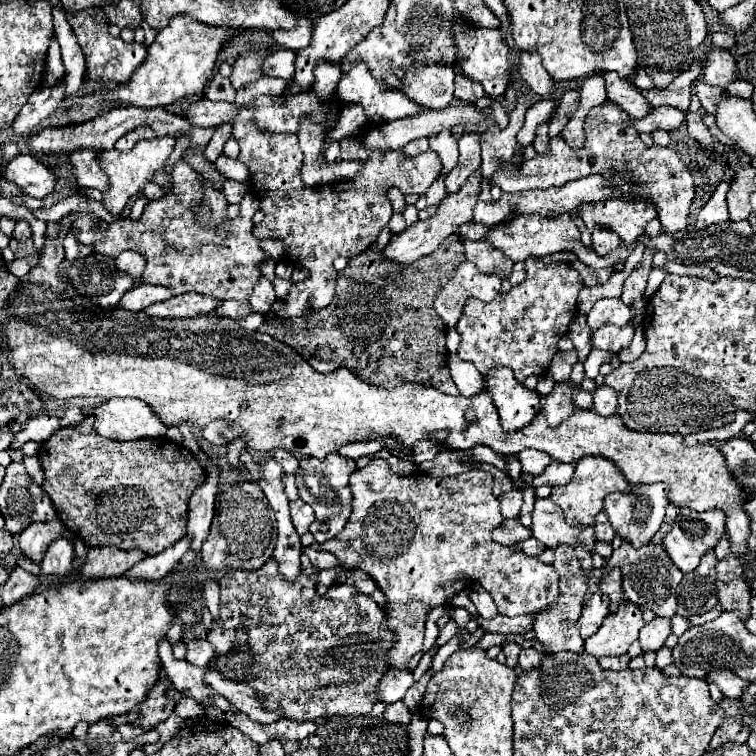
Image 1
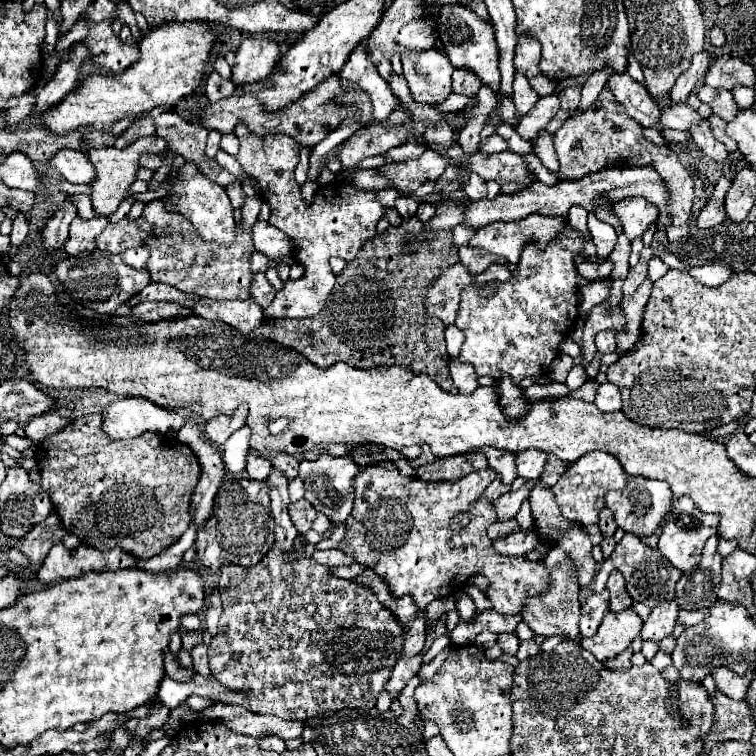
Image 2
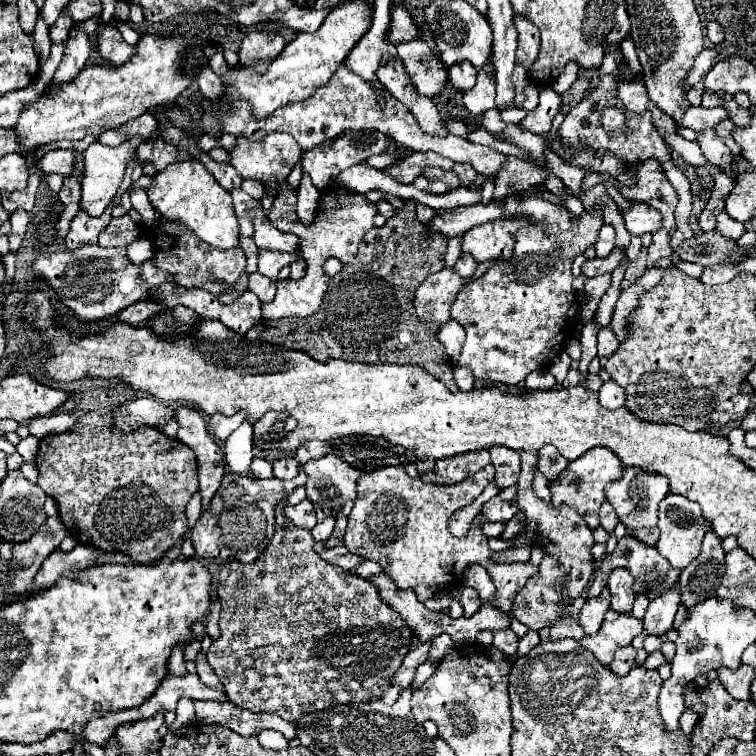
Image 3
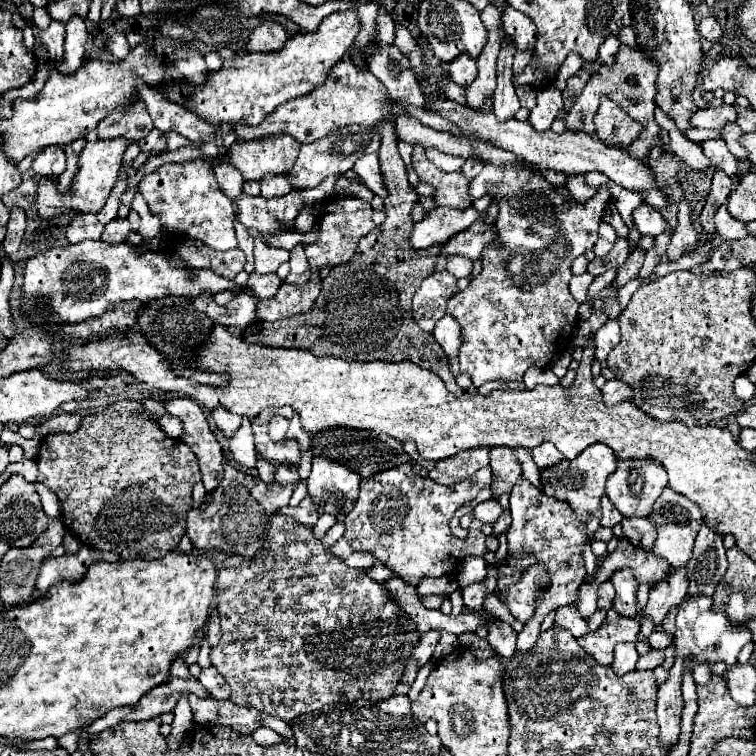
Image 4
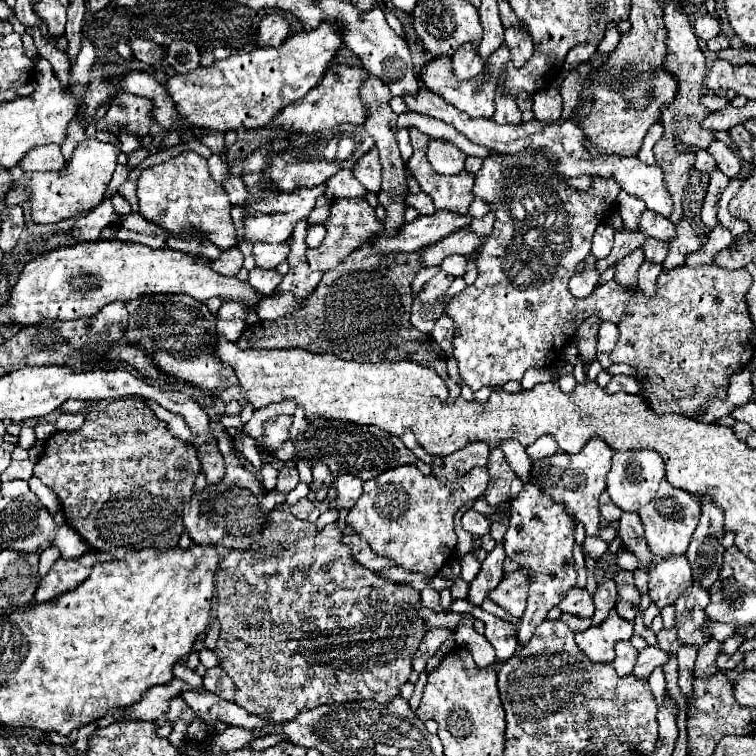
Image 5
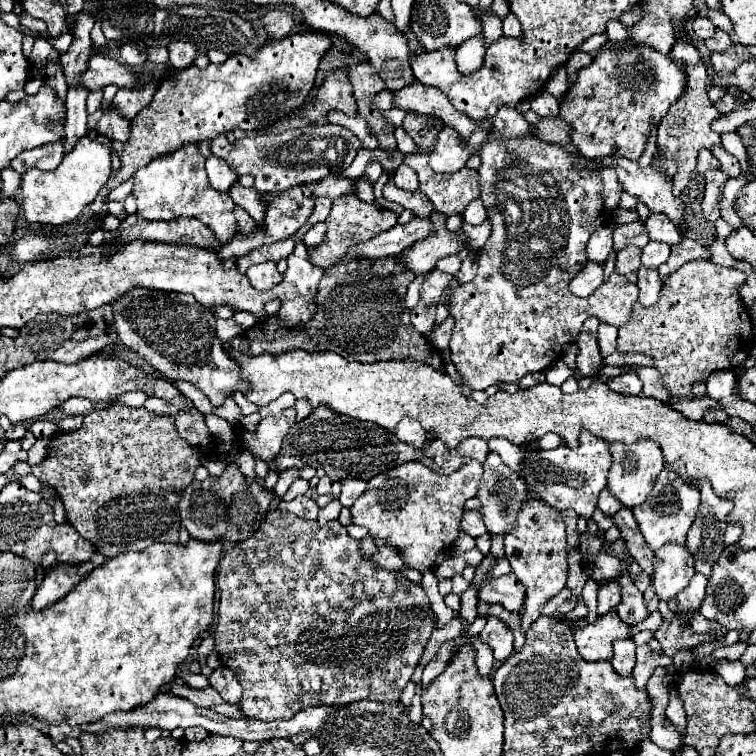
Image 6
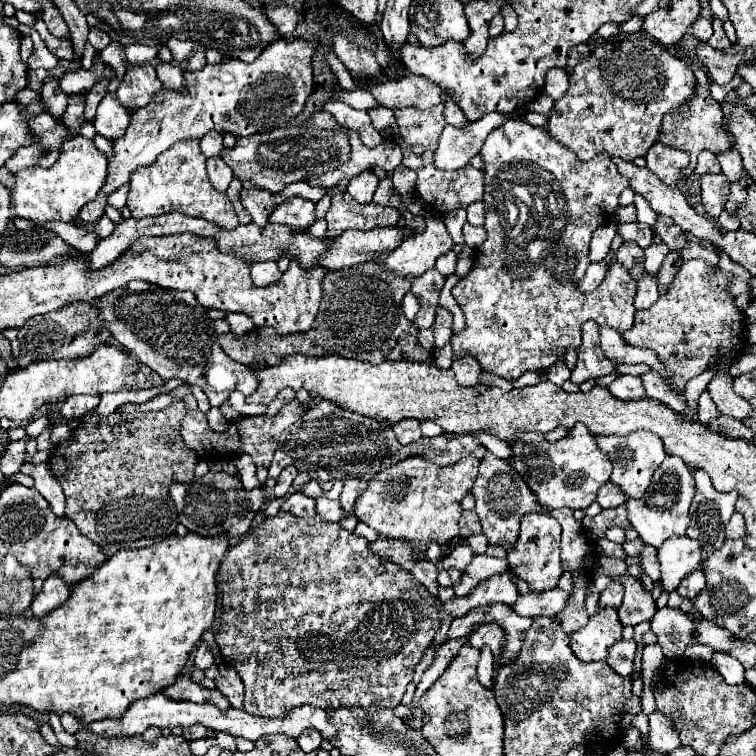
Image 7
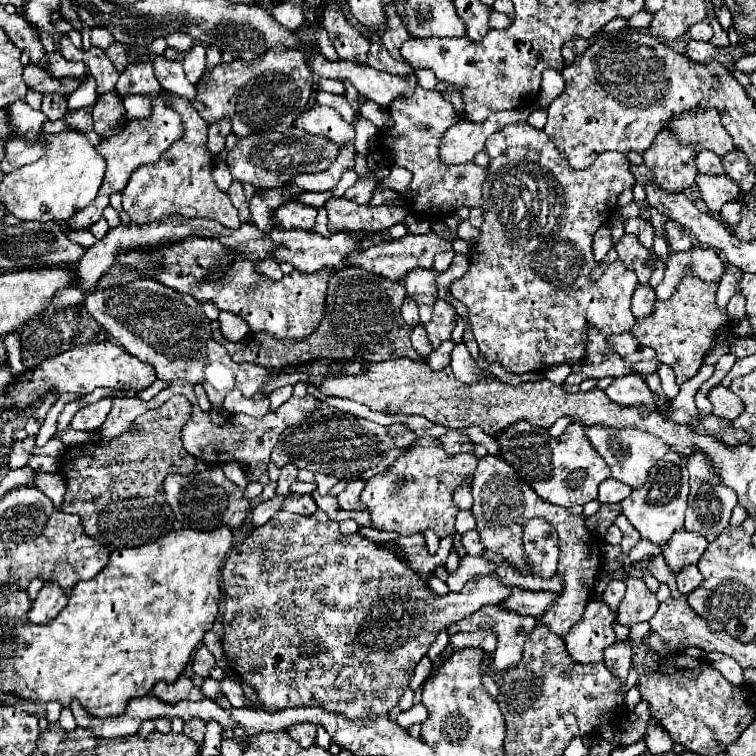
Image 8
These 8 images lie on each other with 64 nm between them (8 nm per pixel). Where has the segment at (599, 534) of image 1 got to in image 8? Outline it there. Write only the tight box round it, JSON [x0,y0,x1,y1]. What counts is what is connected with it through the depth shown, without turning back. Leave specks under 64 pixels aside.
[598,478,632,502]

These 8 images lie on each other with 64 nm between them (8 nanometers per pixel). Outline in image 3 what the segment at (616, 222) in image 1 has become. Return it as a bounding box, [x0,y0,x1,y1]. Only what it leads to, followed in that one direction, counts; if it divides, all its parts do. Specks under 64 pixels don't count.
[624,202,662,234]

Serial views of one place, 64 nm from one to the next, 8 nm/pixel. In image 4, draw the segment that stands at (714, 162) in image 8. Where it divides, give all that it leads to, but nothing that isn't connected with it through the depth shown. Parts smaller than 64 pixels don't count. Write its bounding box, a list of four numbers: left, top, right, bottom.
[656,110,712,170]

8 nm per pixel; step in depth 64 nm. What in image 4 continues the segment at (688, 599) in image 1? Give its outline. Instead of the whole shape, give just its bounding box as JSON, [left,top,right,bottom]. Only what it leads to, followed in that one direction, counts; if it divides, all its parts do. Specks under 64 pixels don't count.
[686,522,726,596]

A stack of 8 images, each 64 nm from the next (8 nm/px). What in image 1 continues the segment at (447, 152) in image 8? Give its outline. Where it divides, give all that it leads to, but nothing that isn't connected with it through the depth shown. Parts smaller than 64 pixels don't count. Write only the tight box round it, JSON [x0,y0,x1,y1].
[232,110,442,318]

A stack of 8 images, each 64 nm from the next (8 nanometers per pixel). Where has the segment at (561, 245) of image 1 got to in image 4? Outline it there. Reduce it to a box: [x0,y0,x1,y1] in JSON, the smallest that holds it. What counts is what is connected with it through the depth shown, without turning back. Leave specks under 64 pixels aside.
[438,222,494,260]

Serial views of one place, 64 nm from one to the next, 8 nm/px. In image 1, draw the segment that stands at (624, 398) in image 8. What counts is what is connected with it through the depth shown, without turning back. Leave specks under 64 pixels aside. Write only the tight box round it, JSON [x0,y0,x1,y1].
[594,384,618,416]

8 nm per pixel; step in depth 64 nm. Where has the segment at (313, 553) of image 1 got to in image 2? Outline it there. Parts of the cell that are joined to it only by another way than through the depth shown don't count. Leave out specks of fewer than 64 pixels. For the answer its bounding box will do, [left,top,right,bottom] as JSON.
[312,548,354,568]

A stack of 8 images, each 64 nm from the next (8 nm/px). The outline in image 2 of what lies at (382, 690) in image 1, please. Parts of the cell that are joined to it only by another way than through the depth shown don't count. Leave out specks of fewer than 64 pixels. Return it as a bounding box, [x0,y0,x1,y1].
[386,652,424,698]

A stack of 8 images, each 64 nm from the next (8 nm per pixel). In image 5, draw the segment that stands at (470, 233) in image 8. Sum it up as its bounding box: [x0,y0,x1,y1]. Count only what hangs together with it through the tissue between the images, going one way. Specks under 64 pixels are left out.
[470,211,495,242]

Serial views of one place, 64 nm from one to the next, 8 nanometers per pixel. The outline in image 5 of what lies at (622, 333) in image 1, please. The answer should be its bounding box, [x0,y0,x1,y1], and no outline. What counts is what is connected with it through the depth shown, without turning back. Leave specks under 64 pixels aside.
[598,322,619,368]

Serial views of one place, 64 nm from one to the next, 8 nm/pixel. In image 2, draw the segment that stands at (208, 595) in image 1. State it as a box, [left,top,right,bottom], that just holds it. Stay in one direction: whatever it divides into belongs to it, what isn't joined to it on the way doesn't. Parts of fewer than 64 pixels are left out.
[206,590,222,636]

